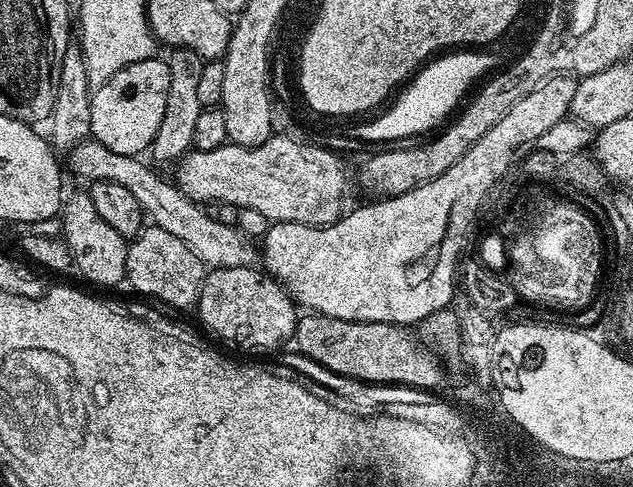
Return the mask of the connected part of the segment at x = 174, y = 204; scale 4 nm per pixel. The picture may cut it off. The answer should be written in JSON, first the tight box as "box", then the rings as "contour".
{"box":[68,138,259,269],"contour":[[[93,138],[81,141],[73,150],[68,152],[69,167],[79,177],[87,179],[86,182],[94,181],[117,182],[138,200],[148,220],[161,230],[178,236],[187,247],[191,248],[201,260],[201,264],[209,269],[222,269],[223,267],[250,267],[256,266],[259,261],[259,253],[254,242],[246,237],[236,225],[218,223],[207,215],[205,209],[196,201],[182,194],[176,184],[167,183],[159,177],[149,166],[141,162],[136,156],[116,155]]]}

